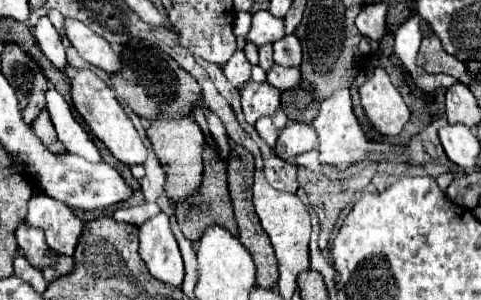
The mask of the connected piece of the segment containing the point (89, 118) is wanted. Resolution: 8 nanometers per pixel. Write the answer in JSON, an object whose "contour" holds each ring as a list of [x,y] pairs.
{"contour":[[[89,68],[75,72],[75,76],[71,78],[71,100],[73,100],[75,110],[83,116],[83,120],[91,128],[91,132],[109,148],[109,152],[119,162],[127,166],[135,166],[147,160],[147,148],[143,146],[133,122],[129,120],[129,116],[123,112],[121,104],[117,102],[115,90],[109,88],[95,72],[91,72]]]}

